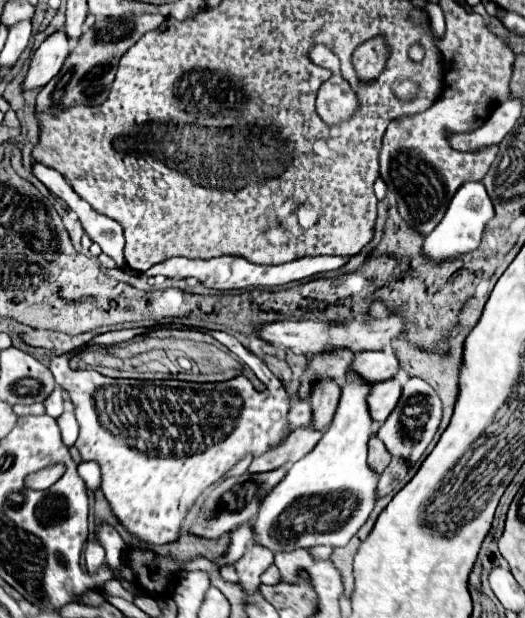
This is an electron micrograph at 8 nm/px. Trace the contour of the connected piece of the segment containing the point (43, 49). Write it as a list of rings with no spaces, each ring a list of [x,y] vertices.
[[[56,30],[34,52],[32,62],[30,62],[30,70],[26,74],[22,88],[24,90],[42,88],[48,80],[52,80],[60,72],[68,54],[70,54],[68,36],[64,30]]]

